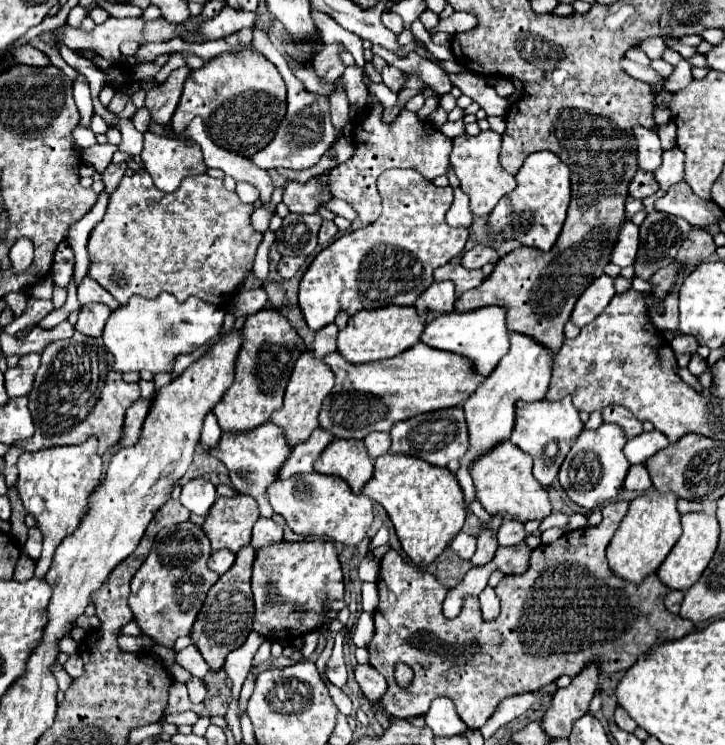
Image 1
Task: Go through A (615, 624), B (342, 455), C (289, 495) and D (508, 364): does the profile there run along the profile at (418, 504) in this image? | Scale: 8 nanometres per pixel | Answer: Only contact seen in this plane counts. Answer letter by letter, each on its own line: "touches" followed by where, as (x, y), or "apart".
A: touches (413, 563)
B: touches (370, 478)
C: touches (368, 497)
D: touches (461, 489)

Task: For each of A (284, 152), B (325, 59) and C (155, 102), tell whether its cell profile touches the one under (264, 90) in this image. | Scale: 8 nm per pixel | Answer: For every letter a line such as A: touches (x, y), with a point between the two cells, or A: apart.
A: touches (278, 126)
B: apart
C: touches (179, 97)

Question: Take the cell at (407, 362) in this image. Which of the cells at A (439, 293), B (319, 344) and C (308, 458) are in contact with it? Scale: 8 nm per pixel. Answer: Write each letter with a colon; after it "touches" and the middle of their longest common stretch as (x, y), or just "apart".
A: apart
B: touches (329, 354)
C: touches (328, 430)

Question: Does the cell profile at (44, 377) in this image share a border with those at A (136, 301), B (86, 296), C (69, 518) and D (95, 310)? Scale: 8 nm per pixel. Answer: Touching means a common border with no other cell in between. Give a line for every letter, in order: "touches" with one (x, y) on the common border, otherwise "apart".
A: touches (111, 354)
B: apart
C: touches (69, 444)
D: touches (86, 334)

